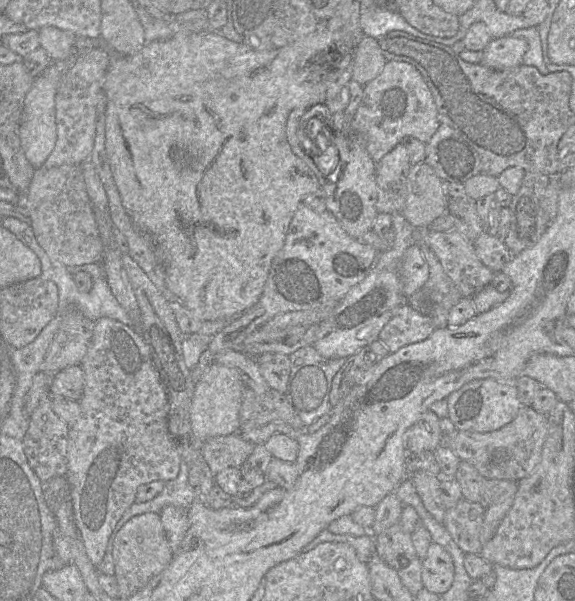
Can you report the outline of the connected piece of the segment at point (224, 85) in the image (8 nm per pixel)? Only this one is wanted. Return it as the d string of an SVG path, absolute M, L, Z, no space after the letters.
M322 21L321 23L319 23L319 28L313 33L305 35L286 46L268 51L253 50L252 48L243 43L230 41L225 38L221 32L206 31L201 33L193 33L189 30L176 29L175 34L170 38L146 43L141 50L139 50L133 55L113 56L111 58L111 63L107 68L104 79L104 91L107 97L105 111L105 148L112 170L114 182L118 189L122 205L128 215L131 217L134 226L141 233L147 235L152 241L155 255L164 268L165 286L169 293L169 296L178 300L182 305L184 305L187 309L191 310L193 314L202 321L231 319L234 316L240 316L242 313L252 308L258 302L268 279L272 261L277 255L277 253L284 246L288 228L294 216L294 213L298 209L299 205L303 202L304 198L308 194L318 190L318 188L320 187L318 178L313 172L313 170L292 151L286 137L286 122L289 114L295 108L309 108L315 104L323 104L326 102L326 98L324 97L324 95L321 95L321 93L317 93L317 86L320 85L320 83L318 83L318 78L313 79L310 69L310 61L314 61L314 55L321 47L334 44L342 45L343 34L330 31L328 28L325 27L325 22L326 21Z

